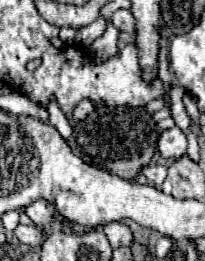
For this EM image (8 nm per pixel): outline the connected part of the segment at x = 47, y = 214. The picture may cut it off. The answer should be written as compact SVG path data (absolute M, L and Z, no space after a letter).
M44 199L36 200L24 209L26 215L36 223L36 225L46 225L52 221L54 211L48 207L48 202Z

